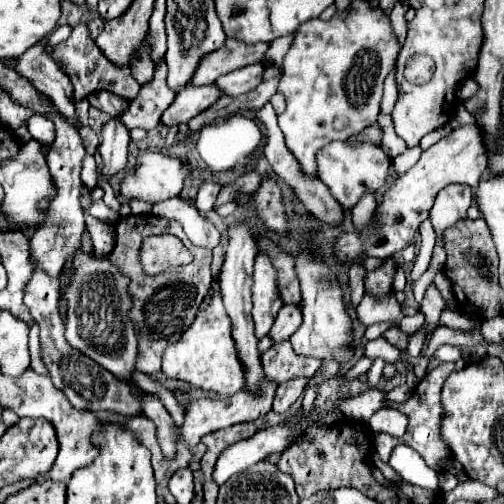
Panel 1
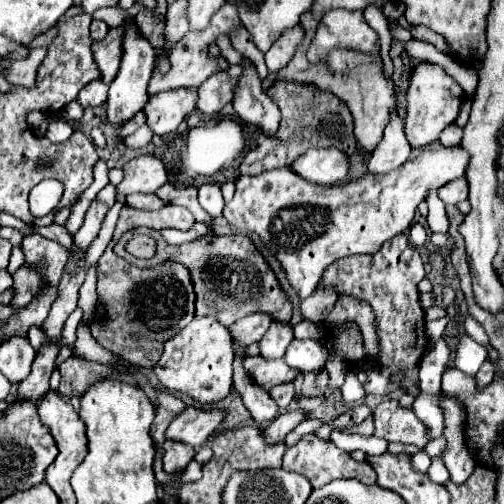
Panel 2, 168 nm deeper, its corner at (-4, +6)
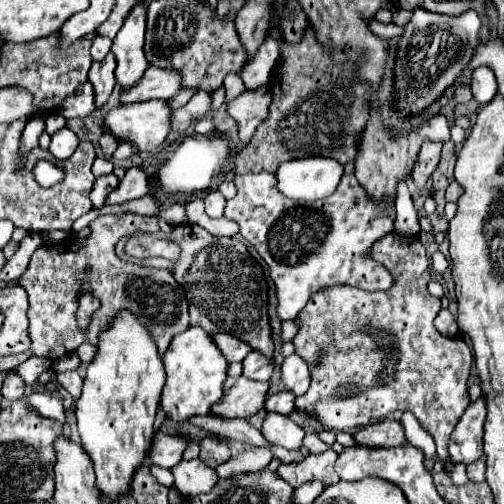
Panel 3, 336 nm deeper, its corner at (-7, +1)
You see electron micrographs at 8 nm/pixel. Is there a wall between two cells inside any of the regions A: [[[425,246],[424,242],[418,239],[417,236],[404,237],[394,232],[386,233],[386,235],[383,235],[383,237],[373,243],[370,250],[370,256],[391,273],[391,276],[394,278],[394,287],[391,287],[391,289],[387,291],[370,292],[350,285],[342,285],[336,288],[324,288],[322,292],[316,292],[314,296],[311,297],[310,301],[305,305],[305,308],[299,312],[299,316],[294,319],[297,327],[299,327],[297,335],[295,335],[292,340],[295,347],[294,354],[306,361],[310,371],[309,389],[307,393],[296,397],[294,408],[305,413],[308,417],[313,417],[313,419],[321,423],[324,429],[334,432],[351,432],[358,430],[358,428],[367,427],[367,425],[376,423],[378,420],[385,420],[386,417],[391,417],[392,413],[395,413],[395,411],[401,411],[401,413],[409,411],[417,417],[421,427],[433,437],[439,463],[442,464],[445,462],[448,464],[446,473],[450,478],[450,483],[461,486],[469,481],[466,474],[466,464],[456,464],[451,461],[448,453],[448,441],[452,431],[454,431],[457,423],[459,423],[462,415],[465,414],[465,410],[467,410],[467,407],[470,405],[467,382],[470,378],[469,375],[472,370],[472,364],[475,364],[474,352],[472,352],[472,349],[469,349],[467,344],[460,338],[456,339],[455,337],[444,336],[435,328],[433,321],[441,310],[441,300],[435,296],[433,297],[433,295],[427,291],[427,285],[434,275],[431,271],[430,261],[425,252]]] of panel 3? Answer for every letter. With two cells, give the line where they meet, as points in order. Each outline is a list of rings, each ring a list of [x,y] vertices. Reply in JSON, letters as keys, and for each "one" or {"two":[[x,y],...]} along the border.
{"A":"one"}

